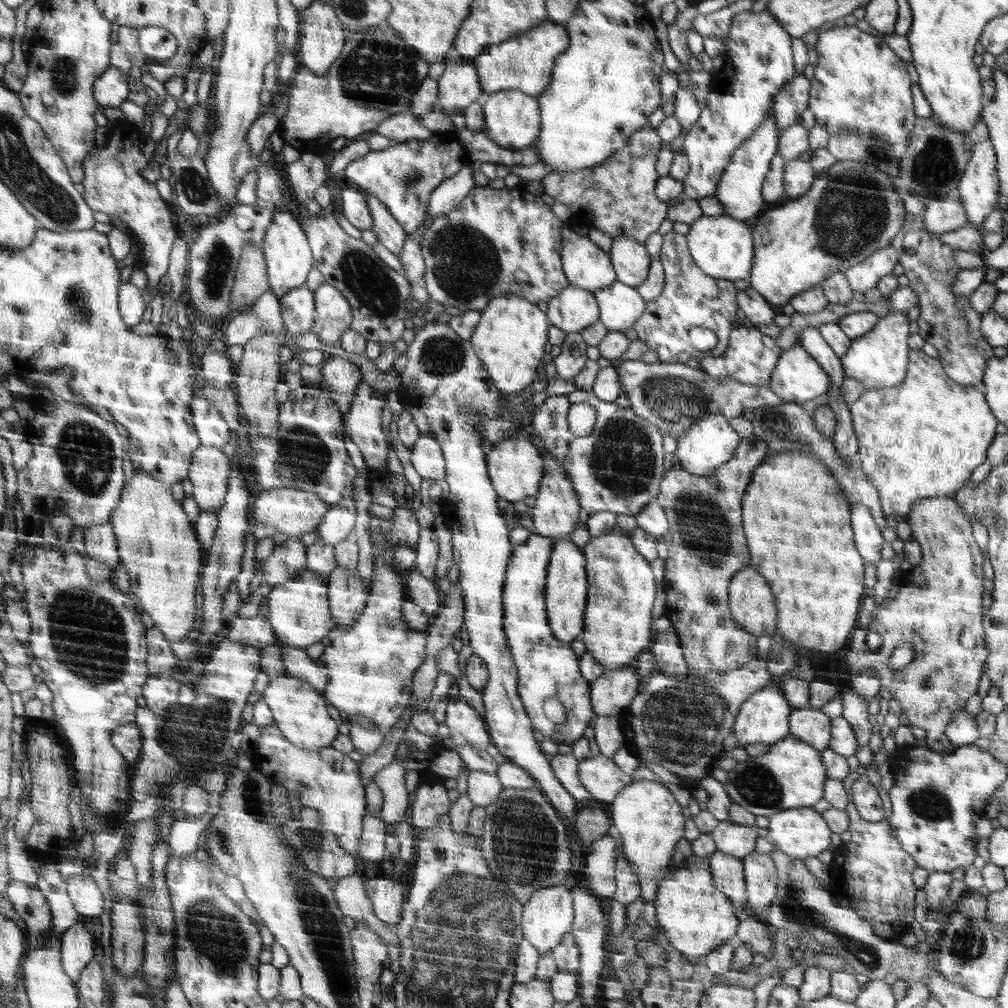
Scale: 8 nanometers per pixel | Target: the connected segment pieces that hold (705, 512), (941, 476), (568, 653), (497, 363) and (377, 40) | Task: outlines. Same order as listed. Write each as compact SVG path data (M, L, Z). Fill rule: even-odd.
M755 436L744 439L743 443L740 443L736 447L736 452L732 455L732 458L727 463L720 465L714 471L711 477L707 476L696 476L690 472L686 472L687 469L673 469L668 471L668 474L664 476L663 484L659 488L658 502L660 506L664 508L666 512L666 518L668 518L669 527L668 530L663 534L663 540L667 545L667 558L663 560L665 564L665 583L664 594L666 594L666 606L664 606L664 616L674 624L674 630L680 640L680 646L683 650L683 657L685 658L686 664L688 665L688 672L692 672L694 675L704 676L704 674L710 674L710 672L728 672L736 670L743 666L743 664L750 663L751 660L757 658L756 656L756 636L752 636L750 632L744 632L744 629L738 628L738 625L732 621L731 613L729 612L729 585L732 578L736 575L736 572L740 572L744 566L750 564L750 554L748 554L748 546L746 546L746 538L744 538L744 532L742 532L742 498L744 498L744 492L750 484L752 474L755 472L755 468L759 467L767 457L765 456L765 449L762 440L757 440Z
M922 349L911 351L910 368L908 368L908 374L902 383L890 387L865 389L862 395L860 395L860 398L849 405L849 408L853 428L858 439L858 464L862 468L862 472L864 472L864 476L866 476L868 480L872 480L872 486L878 490L883 513L899 521L906 520L908 514L911 512L911 508L916 502L922 500L922 498L954 498L954 492L959 492L960 488L963 488L964 484L968 483L972 472L974 472L974 468L978 468L978 466L986 460L986 450L988 450L991 443L995 440L996 424L998 424L997 418L994 418L995 413L990 412L990 408L988 408L988 404L986 404L986 400L984 400L984 392L981 387L958 384L944 372L943 363L940 359L926 356Z
M532 534L524 544L515 547L515 554L507 564L507 581L503 595L503 630L506 636L508 648L517 668L517 692L524 705L525 712L530 718L533 730L538 730L544 737L550 738L556 743L576 742L584 736L584 730L588 728L588 722L592 718L592 706L590 706L591 687L588 680L578 672L578 656L572 652L570 643L561 641L552 632L549 617L544 608L544 584L546 584L547 569L550 567L550 550L552 539L540 534ZM556 698L566 710L566 722L556 724L550 721L544 714L543 704L548 699Z
M514 293L491 299L481 312L482 318L468 342L488 368L496 388L507 396L522 392L536 380L536 368L542 364L544 346L548 344L548 328L551 328L549 318L534 303Z
M383 21L375 27L348 33L338 59L330 65L330 69L321 78L303 66L295 76L288 112L277 126L276 132L296 150L319 153L338 137L356 139L365 132L376 131L390 116L408 111L412 96L419 91L428 76L428 62L424 61L417 50L403 40L403 37L398 36L387 21Z

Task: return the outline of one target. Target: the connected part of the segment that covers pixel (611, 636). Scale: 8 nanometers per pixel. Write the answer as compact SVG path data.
M615 527L604 536L592 537L583 546L588 572L588 602L584 614L584 636L580 640L605 669L624 669L652 638L652 604L656 594L650 562L636 550L629 533Z

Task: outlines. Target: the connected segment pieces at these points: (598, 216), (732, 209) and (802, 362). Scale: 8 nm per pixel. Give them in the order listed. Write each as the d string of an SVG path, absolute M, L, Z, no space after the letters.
M644 128L632 136L627 147L602 164L576 172L548 173L540 180L541 191L568 206L572 212L584 214L590 227L602 230L612 239L626 236L644 244L660 228L670 210L668 204L655 196L660 177L656 169L660 146L658 133Z
M774 108L764 121L759 130L753 133L752 140L748 140L743 147L735 151L734 158L727 164L719 186L716 187L714 197L721 203L725 211L723 214L736 220L753 221L767 208L762 197L762 186L772 157L777 153L780 136L775 126L777 123Z
M798 343L784 350L780 368L772 371L770 389L787 402L821 402L832 388L832 376Z

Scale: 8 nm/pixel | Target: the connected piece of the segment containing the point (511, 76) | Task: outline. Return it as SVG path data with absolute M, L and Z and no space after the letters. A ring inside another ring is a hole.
M544 21L531 31L518 35L504 43L487 47L482 55L475 57L474 66L483 96L499 91L521 91L530 96L540 95L550 83L552 68L560 53L570 46L570 34L560 23Z

